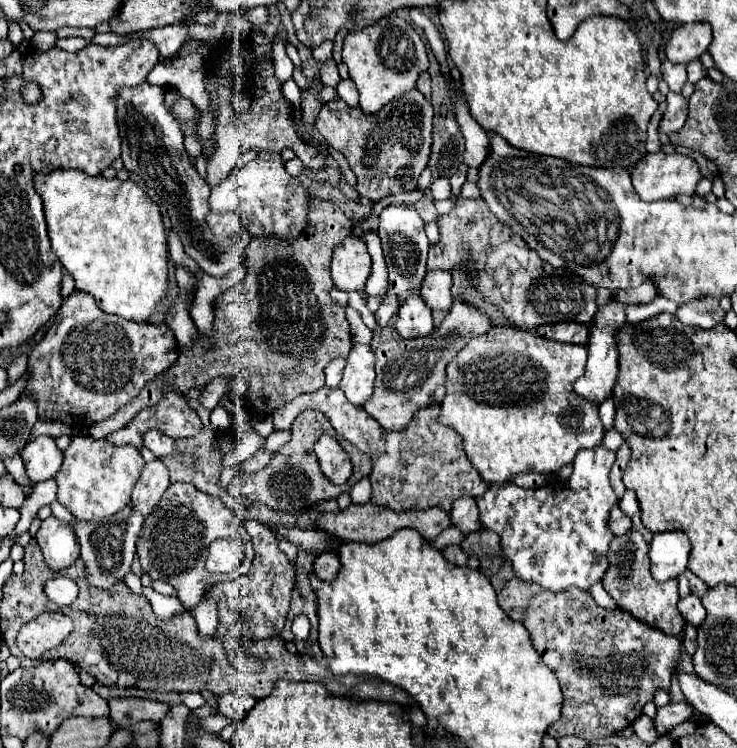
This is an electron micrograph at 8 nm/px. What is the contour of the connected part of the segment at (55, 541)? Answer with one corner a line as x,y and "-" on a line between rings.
49,516
47,520
41,522
41,528
39,528
35,540
41,546
45,562
53,570
63,570
63,568
71,566
73,560
77,560
77,556
79,556
73,526
57,520
55,516

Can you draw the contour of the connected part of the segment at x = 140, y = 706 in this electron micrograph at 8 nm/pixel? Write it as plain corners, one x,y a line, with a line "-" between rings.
113,698
109,700
109,708
111,708
111,720
121,728
129,728
143,720
161,722
167,714
163,702
143,698

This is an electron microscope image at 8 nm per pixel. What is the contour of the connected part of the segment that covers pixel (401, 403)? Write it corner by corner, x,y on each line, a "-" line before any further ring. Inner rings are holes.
455,300
453,308
437,330
429,336
415,340
383,342
375,348
375,386
371,398
363,404
363,410
377,420
385,430
401,430
409,424
413,412
431,404
441,404
445,398
445,368
457,356
457,352
475,336
481,336
493,328
491,318
465,302

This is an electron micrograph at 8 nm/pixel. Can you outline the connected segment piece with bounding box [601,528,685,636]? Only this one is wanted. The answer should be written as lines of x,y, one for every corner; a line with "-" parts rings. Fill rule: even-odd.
631,528
623,536
615,536
609,544
609,568
601,580
603,588
609,592
609,596
615,600
615,604
621,610
631,612
637,620
663,630
665,634
681,634
685,620
677,610
679,602
679,590
677,590
677,580
667,580
663,584
655,582
651,572
649,572
649,546
645,538
641,536
639,530

